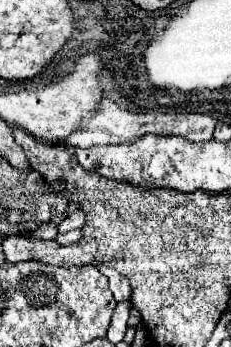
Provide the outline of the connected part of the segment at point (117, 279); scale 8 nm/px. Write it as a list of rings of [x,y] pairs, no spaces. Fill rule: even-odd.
[[[97,267],[107,279],[109,279],[109,289],[113,293],[113,299],[119,301],[129,301],[131,299],[131,285],[129,285],[129,279],[123,277],[119,271],[111,269],[111,267]]]

